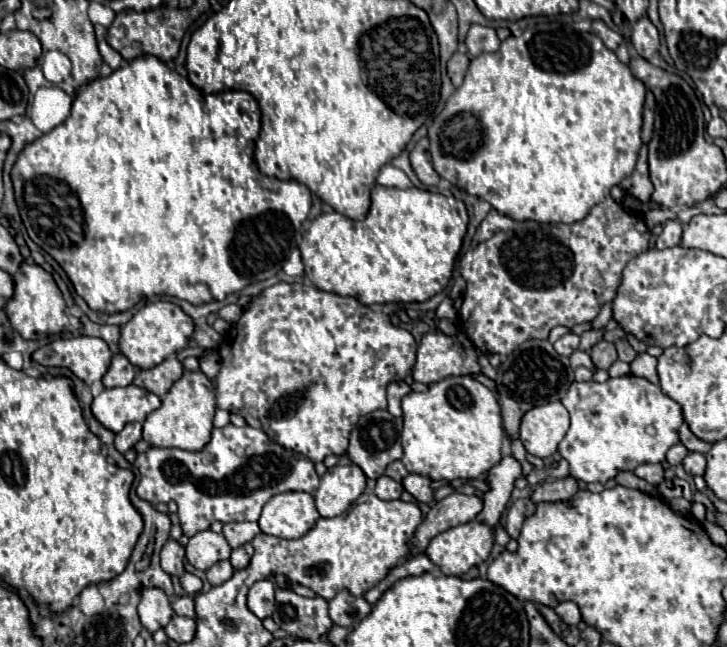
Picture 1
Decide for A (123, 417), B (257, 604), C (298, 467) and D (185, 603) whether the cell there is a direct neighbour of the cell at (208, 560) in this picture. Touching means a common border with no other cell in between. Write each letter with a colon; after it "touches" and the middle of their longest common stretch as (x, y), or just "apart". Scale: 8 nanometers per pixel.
A: apart
B: apart
C: touches (198, 532)
D: apart

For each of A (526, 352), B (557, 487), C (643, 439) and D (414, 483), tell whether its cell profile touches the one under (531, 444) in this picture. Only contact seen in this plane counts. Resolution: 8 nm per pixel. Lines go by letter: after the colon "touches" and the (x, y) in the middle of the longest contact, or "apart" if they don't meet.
A: touches (530, 409)
B: apart
C: touches (568, 426)
D: apart

